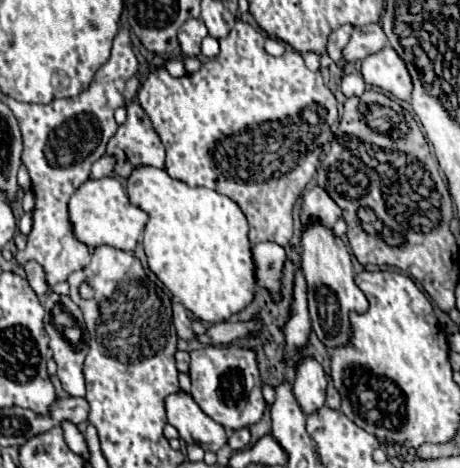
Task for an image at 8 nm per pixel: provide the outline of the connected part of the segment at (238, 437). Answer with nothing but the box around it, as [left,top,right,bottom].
[227,428,249,450]

